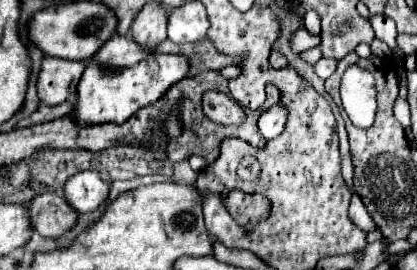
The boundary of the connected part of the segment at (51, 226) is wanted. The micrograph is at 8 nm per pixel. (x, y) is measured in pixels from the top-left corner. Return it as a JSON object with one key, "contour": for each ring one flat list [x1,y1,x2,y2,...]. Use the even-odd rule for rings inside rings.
{"contour":[[51,192,37,194,27,206,27,210,29,210,29,220,33,230,49,238,61,236,77,220,77,212,63,198]]}

